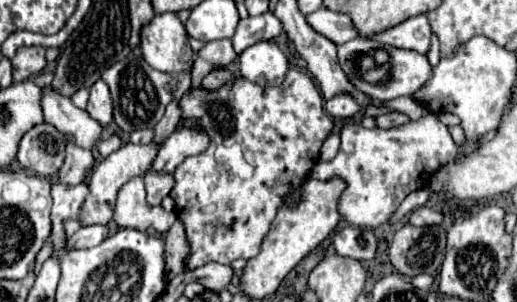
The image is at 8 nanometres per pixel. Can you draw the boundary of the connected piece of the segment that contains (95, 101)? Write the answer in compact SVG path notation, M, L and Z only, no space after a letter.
M98 80L92 88L90 88L90 100L86 106L86 112L98 120L102 126L112 124L112 98L108 92L108 86Z

